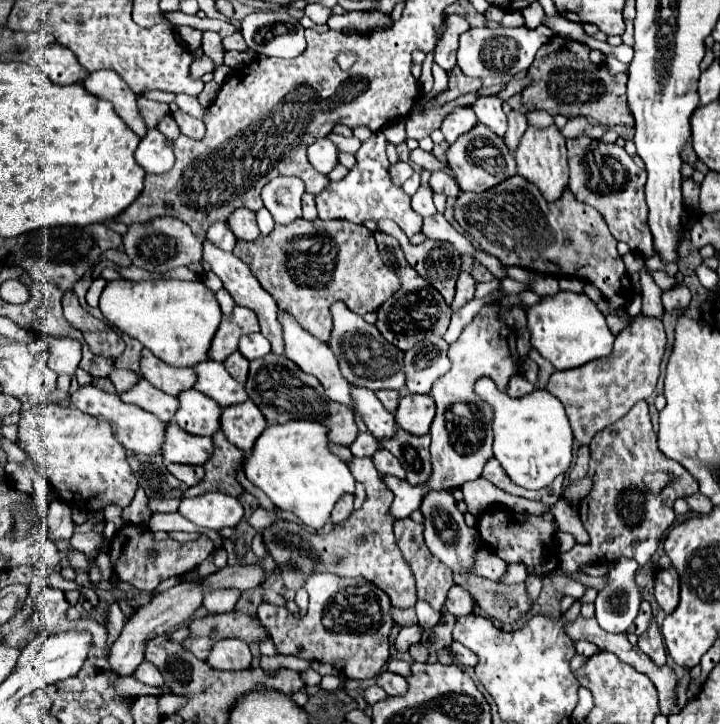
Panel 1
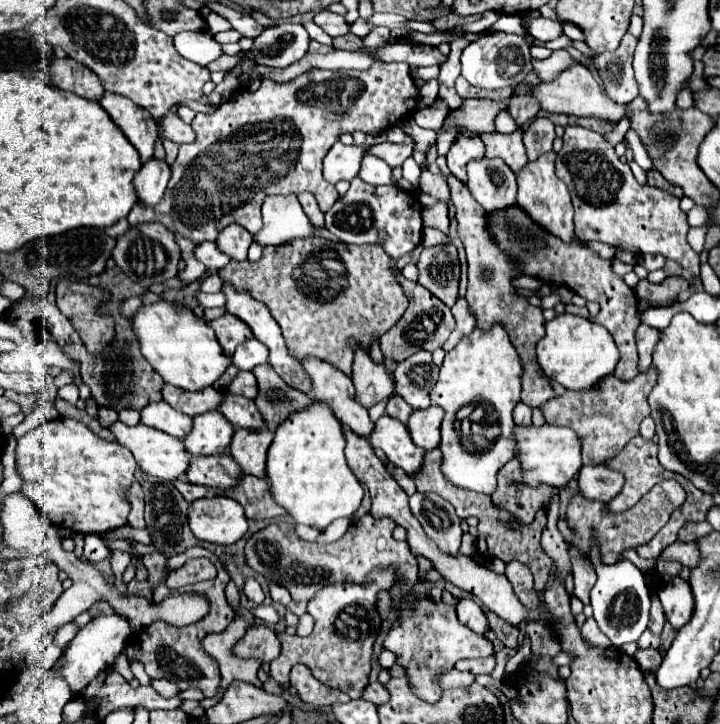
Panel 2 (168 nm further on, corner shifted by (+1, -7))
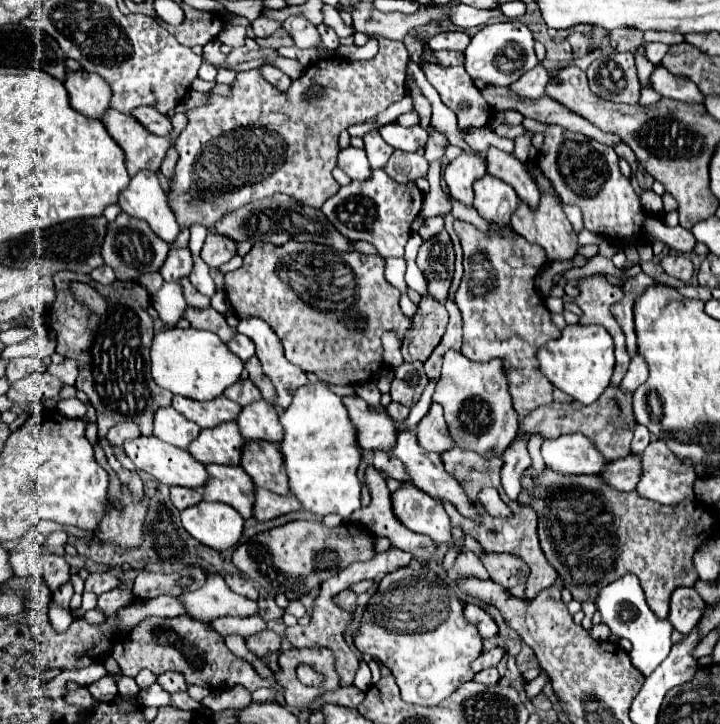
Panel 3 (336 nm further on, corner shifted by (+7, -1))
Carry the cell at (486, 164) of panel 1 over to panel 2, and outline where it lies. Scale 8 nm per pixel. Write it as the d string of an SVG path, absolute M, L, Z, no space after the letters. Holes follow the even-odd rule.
M484 156L480 160L470 160L466 170L466 186L486 212L516 204L516 180L504 160Z

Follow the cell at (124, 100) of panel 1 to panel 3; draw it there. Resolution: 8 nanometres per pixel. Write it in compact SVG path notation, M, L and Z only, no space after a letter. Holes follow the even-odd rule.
M110 108L104 114L104 126L108 134L126 154L126 170L134 176L140 170L158 172L168 152L168 138L154 136L144 126L138 126L134 118Z

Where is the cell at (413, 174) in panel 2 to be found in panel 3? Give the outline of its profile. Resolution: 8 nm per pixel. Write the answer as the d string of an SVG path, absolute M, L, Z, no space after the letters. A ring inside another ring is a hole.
M388 124L380 130L380 134L390 146L402 152L416 152L418 146L426 146L426 140L428 140L428 132L420 124L414 124L410 128Z

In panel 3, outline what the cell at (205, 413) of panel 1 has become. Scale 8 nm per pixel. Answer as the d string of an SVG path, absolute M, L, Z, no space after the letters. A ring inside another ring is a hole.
M226 422L226 426L218 426L218 430L202 430L200 436L188 446L188 452L204 466L238 466L246 442L248 440L242 438L238 426Z

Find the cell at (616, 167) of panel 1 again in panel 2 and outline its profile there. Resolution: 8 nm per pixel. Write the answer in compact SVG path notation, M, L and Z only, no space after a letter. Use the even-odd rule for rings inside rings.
M566 126L564 146L556 158L556 174L568 186L574 204L574 230L582 240L600 240L614 248L630 250L638 258L644 254L662 254L678 262L684 270L700 276L698 254L690 248L686 234L686 214L680 210L680 200L650 184L640 184L630 166L620 162L614 148L602 134L582 128Z

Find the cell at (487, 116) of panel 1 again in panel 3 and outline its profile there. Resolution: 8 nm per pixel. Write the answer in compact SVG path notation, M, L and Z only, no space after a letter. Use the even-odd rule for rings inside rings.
M490 148L486 152L486 160L488 160L488 174L500 178L502 182L510 184L518 198L528 204L530 210L536 210L540 204L540 190L534 184L534 180L530 178L530 174L526 172L524 164L518 162L512 154L506 154L498 148Z

